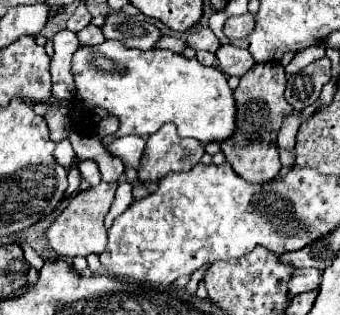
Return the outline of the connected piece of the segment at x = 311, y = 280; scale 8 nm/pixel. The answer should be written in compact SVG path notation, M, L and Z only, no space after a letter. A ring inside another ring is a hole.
M295 269L291 275L291 281L289 281L287 295L293 299L299 293L315 289L319 285L319 277L321 277L321 273L317 269Z

